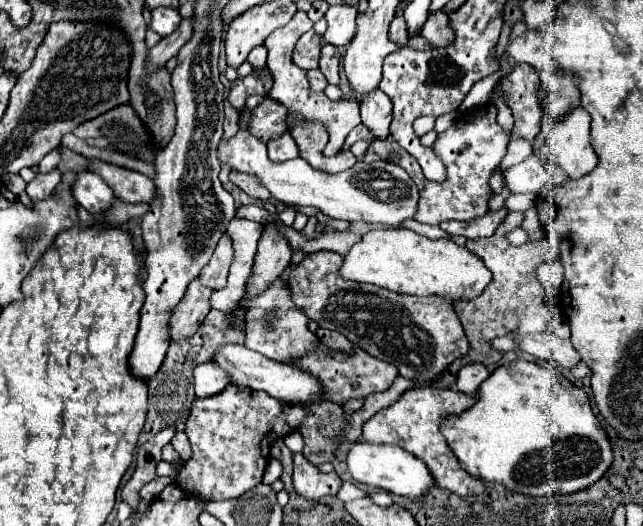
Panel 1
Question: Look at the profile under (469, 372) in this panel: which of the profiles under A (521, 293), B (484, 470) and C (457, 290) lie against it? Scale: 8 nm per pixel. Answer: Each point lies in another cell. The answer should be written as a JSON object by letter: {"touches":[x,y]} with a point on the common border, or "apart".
{"A":{"touches":[464,365]},"B":{"touches":[480,383]},"C":"apart"}

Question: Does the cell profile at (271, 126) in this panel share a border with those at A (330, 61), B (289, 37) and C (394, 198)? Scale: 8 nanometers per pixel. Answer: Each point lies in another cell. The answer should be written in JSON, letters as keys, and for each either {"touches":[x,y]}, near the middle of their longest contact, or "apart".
{"A":"apart","B":{"touches":[285,109]},"C":{"touches":[256,137]}}

